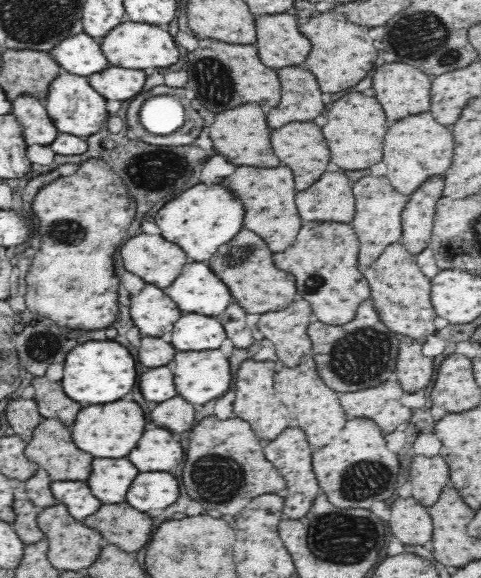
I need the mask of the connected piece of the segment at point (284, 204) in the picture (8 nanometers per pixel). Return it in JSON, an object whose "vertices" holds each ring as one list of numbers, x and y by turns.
{"vertices":[[238,166,232,176,220,180,240,202,244,204,246,216,244,216,244,228,256,232,262,240,268,242,272,252,284,252,290,244,294,244,296,234,302,226,302,220,298,216,296,204,294,204,294,176,290,168,250,168,250,166]]}

